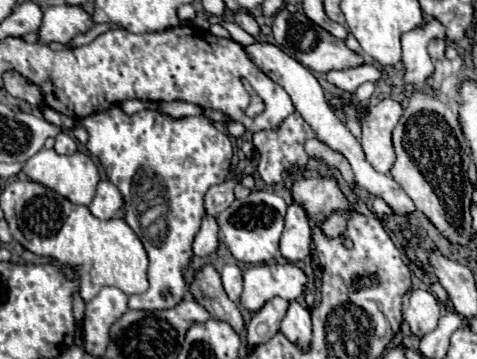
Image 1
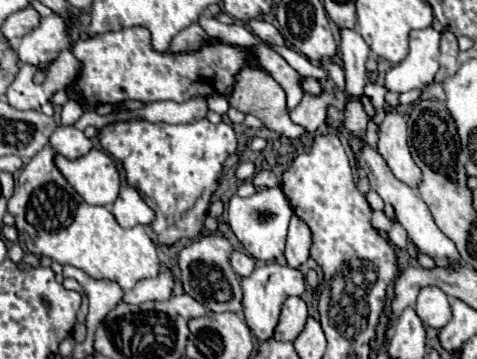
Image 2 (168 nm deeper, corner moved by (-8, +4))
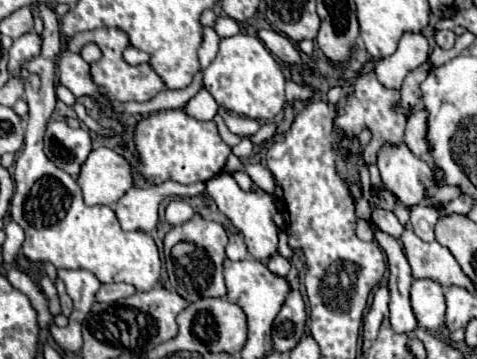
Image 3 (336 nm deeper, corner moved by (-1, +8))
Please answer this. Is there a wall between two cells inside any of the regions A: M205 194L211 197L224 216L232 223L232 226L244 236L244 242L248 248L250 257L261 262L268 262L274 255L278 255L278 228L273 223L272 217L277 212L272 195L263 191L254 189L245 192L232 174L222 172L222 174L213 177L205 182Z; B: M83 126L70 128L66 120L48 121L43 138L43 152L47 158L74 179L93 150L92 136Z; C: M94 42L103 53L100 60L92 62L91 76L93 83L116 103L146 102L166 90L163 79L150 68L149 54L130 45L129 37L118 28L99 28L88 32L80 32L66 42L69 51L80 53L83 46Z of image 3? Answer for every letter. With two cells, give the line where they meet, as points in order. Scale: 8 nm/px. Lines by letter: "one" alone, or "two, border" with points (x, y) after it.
A: one
B: one
C: two, border (130, 45), (122, 52), (122, 57), (132, 65), (142, 62), (147, 63)

